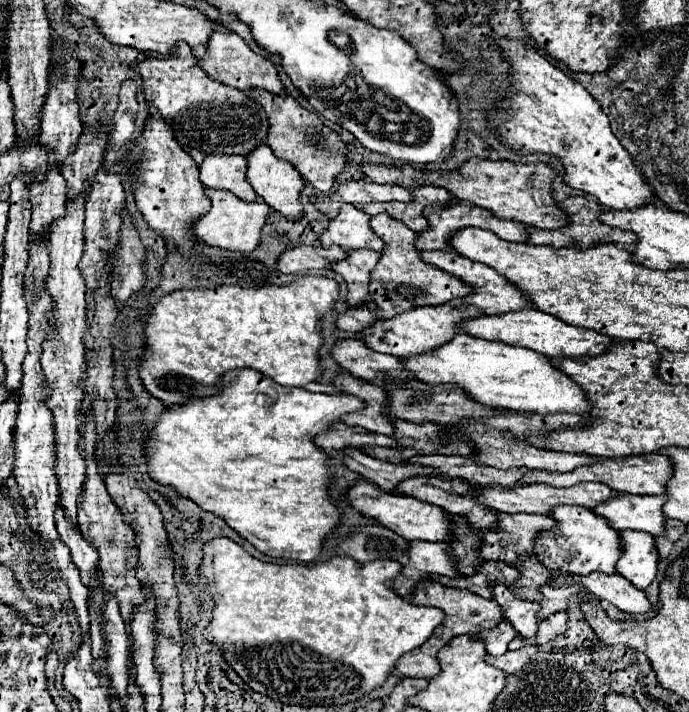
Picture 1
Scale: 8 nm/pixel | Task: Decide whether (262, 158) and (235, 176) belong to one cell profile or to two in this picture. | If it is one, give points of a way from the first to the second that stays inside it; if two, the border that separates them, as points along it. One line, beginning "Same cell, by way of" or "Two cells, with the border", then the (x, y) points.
Two cells, with the border (247, 157), (247, 181), (249, 181), (251, 187), (253, 187), (253, 189), (255, 190), (255, 193), (258, 195), (259, 200)

